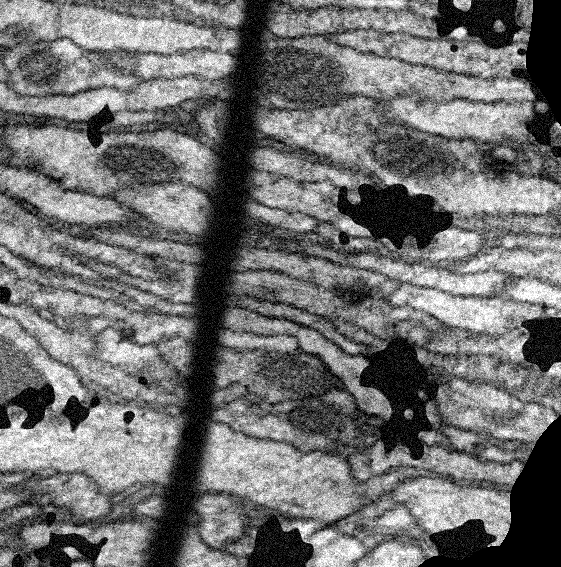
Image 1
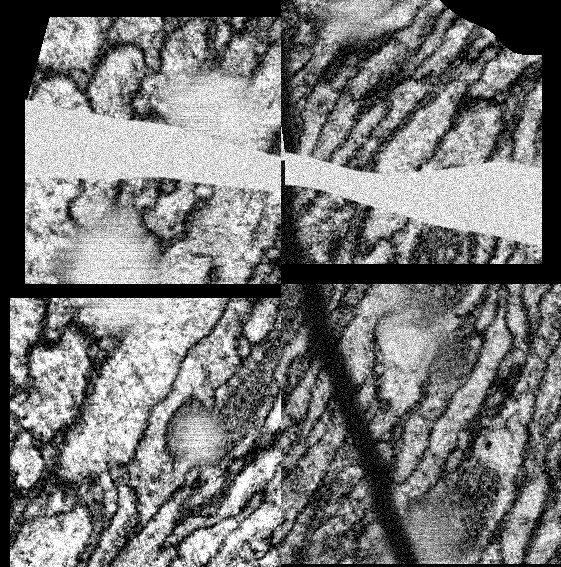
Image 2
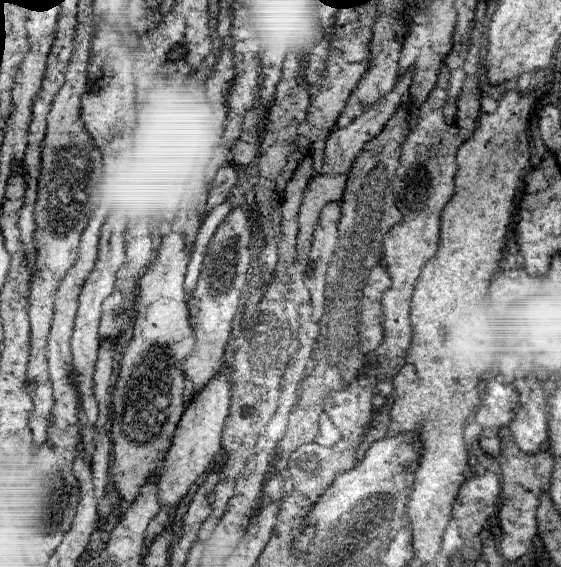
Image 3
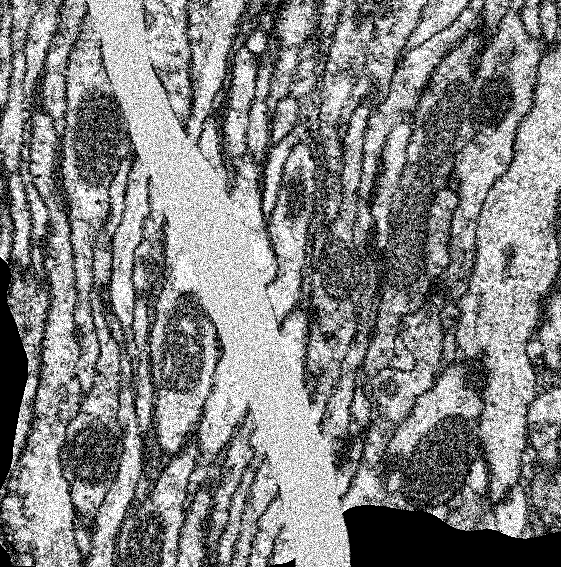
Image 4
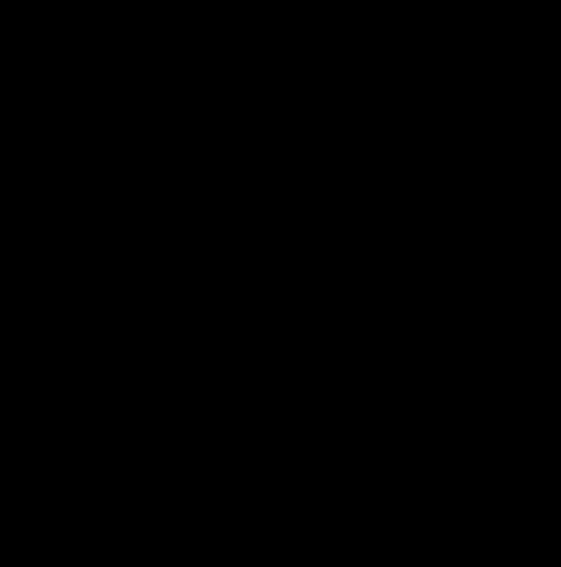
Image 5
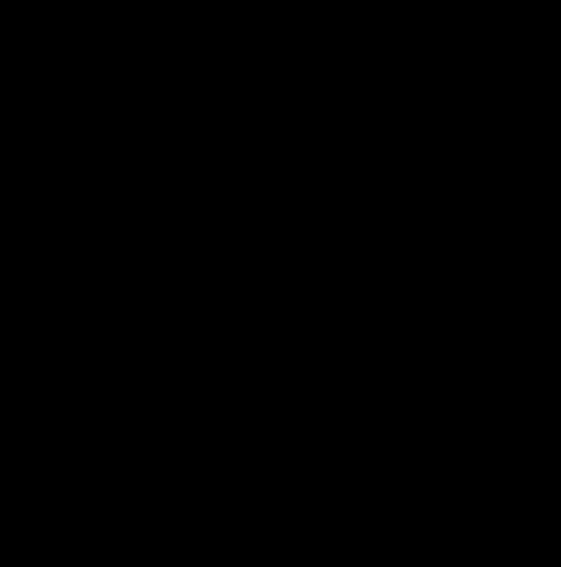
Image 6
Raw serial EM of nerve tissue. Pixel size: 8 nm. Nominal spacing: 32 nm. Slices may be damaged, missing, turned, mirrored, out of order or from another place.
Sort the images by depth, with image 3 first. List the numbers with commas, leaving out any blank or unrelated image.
3, 4, 2, 1

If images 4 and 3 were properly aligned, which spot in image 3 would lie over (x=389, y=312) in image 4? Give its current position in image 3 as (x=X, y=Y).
(x=317, y=387)

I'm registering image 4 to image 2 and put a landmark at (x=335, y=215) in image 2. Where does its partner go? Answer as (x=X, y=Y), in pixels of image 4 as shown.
(x=324, y=343)

